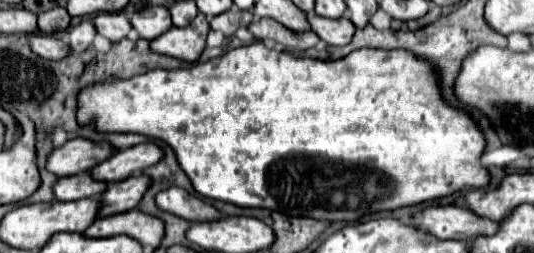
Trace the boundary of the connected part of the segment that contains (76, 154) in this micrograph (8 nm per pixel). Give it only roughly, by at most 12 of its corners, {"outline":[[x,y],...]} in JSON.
{"outline":[[73,138],[51,152],[47,170],[59,178],[105,162],[115,150]]}

